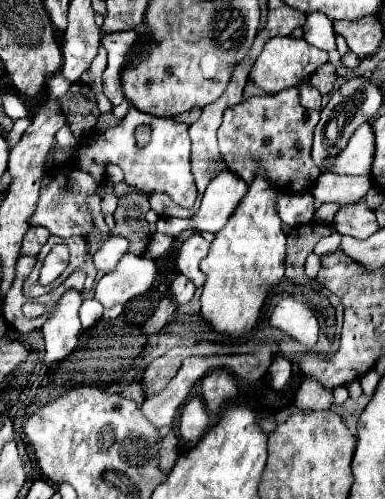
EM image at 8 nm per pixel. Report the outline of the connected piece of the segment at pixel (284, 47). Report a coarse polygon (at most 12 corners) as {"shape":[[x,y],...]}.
{"shape":[[270,38],[250,72],[268,94],[310,78],[328,54]]}

